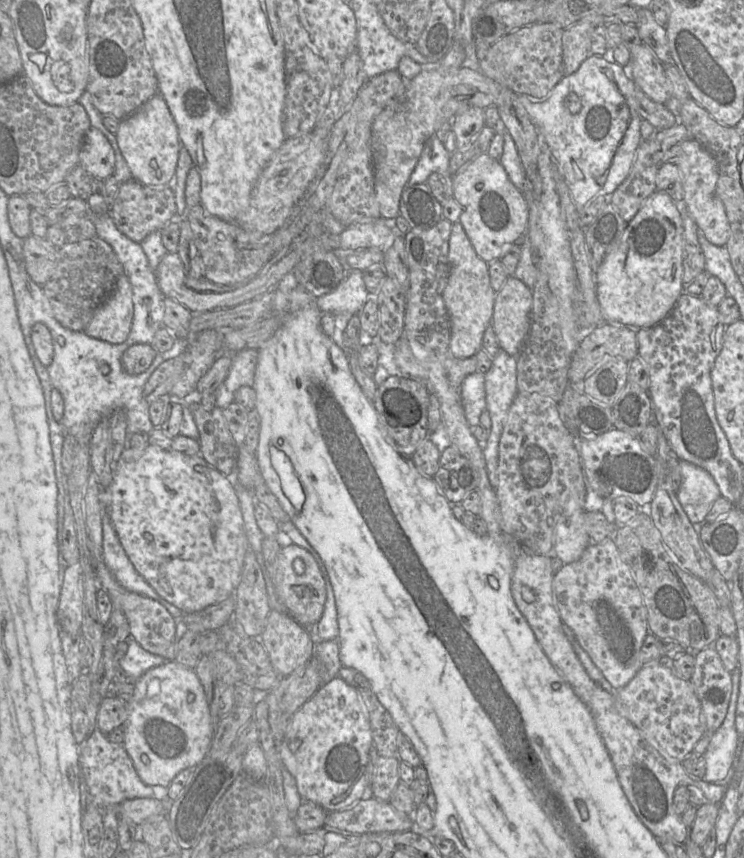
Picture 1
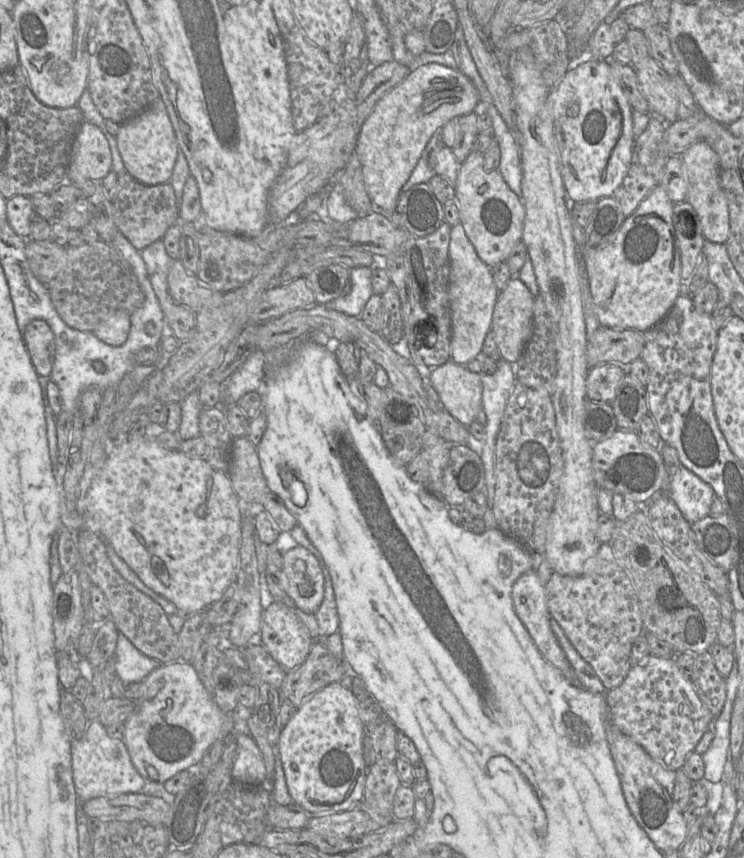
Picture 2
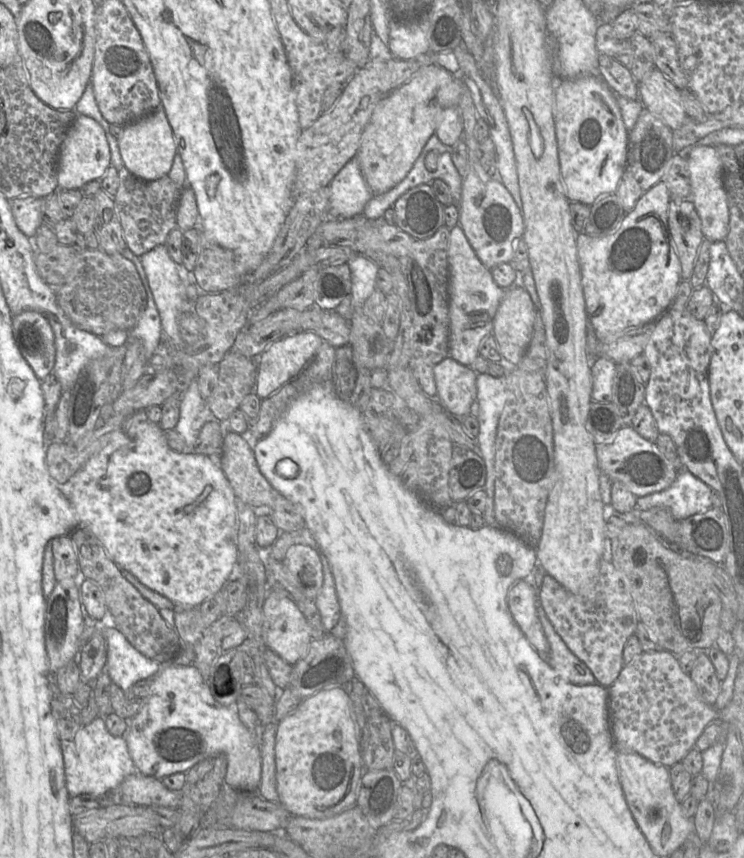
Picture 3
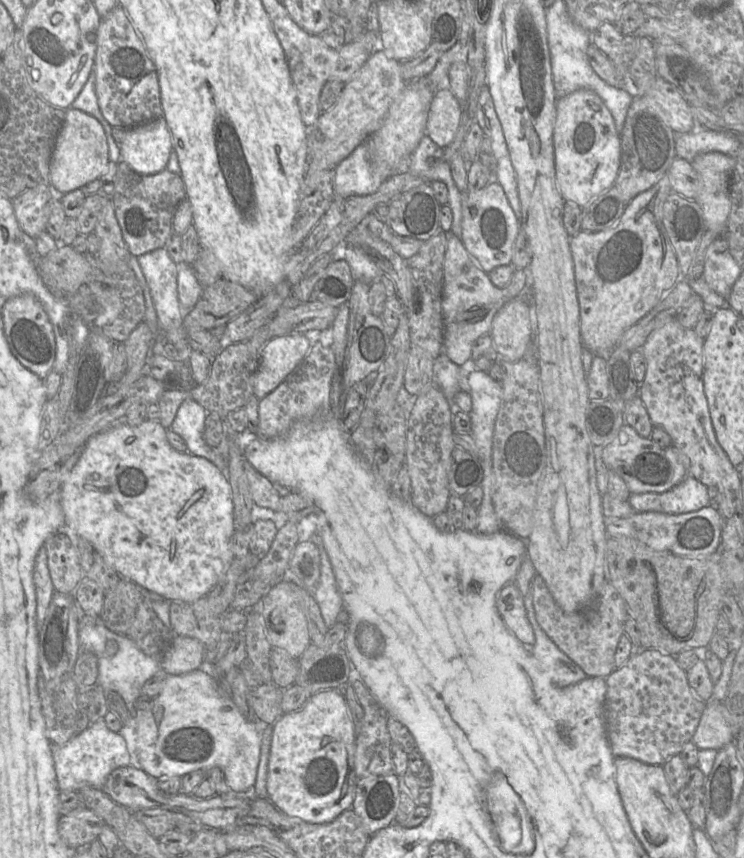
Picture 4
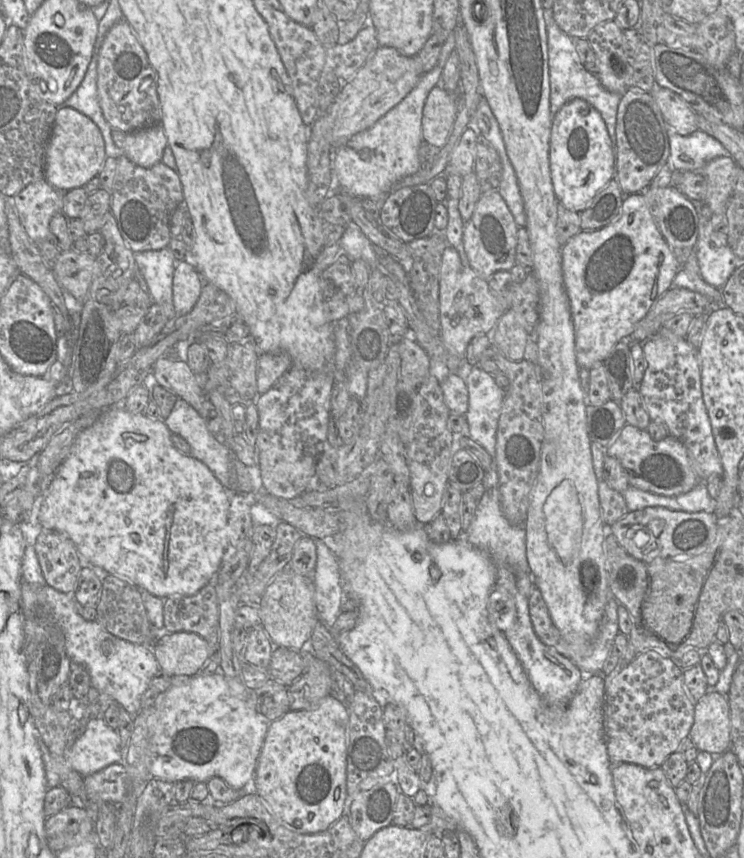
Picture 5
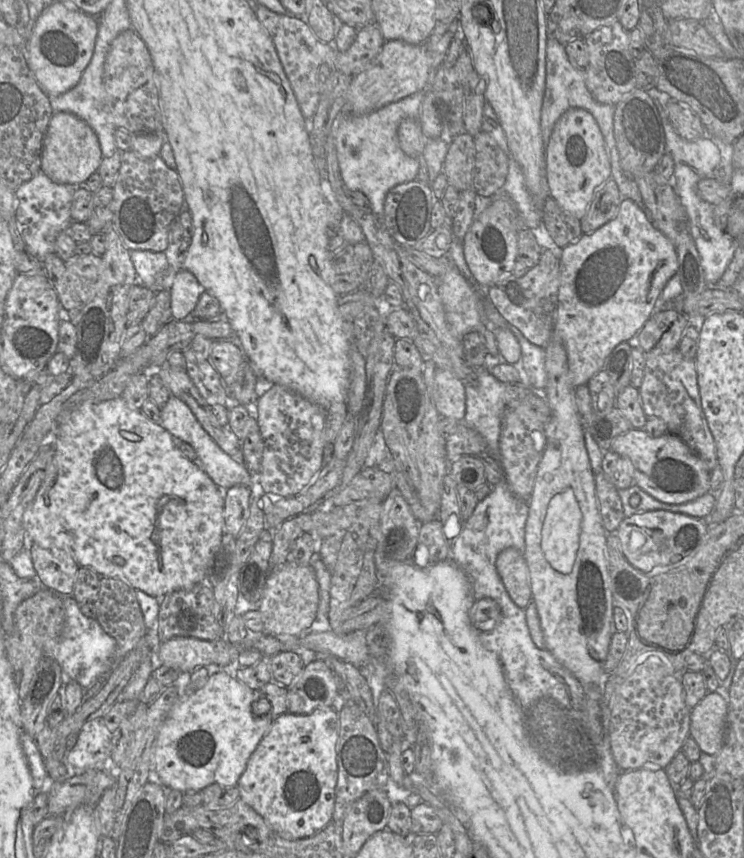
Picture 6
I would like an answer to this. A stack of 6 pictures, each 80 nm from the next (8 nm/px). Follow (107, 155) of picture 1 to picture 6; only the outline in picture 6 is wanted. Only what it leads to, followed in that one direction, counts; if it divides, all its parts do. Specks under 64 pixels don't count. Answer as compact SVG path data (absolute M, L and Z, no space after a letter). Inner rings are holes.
M54 112L44 138L41 171L56 183L79 187L84 185L92 173L98 171L102 158L103 155L98 137L84 120L70 112Z

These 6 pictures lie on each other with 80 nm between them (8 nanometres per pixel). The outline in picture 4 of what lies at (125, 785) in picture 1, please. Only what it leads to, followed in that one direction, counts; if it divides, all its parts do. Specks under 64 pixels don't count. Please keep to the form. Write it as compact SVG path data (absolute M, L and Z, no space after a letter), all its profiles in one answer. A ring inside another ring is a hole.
M104 718L91 723L67 743L63 745L51 743L50 748L60 791L79 792L84 787L102 788L113 770L132 765L125 737L121 733L111 731L106 726Z

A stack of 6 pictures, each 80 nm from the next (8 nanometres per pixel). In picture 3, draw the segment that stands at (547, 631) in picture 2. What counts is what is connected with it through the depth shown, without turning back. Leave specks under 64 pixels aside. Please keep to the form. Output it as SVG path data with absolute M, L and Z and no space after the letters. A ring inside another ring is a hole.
M527 581L513 584L507 596L509 612L529 644L546 662L549 644L537 614L538 591Z

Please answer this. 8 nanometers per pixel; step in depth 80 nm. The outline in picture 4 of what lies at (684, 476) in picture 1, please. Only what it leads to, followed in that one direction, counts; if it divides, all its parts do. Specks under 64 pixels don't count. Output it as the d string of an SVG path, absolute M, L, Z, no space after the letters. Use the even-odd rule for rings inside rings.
M691 475L663 493L632 493L628 503L636 512L682 514L698 511L710 505L708 487Z

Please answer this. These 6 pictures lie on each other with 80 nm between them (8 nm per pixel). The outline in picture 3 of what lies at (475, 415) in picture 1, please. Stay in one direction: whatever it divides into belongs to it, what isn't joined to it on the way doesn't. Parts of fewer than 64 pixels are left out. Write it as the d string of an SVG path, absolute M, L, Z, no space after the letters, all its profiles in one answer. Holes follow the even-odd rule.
M446 357L433 367L437 400L456 418L470 415L477 398L477 373L469 366Z

